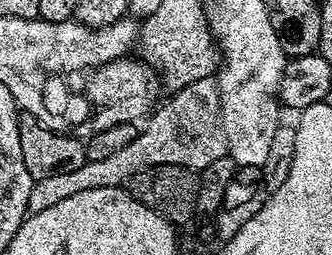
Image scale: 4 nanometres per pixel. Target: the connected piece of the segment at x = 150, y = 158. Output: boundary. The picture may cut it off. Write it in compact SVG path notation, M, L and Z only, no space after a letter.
M214 77L202 78L185 88L174 91L167 103L164 101L146 119L133 144L121 148L105 160L87 161L74 172L64 172L58 176L45 176L40 182L32 181L29 192L28 214L45 212L60 200L77 196L77 192L89 192L89 188L113 188L130 183L137 172L154 166L183 166L196 172L209 168L213 160L227 157L225 132L219 115L219 88Z

